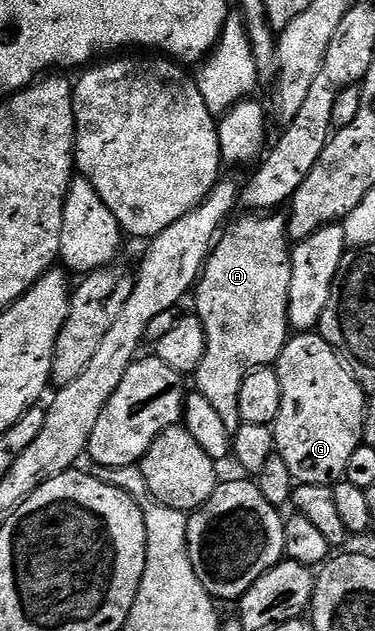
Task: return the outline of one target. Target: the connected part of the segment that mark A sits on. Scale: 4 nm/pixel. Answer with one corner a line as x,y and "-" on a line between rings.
249,212
244,216
246,218
239,219
233,227
230,225
218,237
195,287
195,313
205,325
207,336
205,355
195,375
195,390
207,396
208,402
215,407
215,412
219,412
223,424
227,424
231,432
237,431
242,424
239,388
243,388
243,380
253,370
272,367
291,337
289,293
293,255
286,215
281,212

